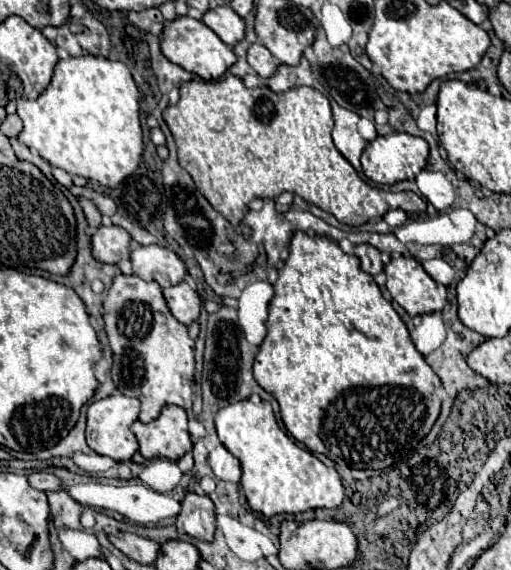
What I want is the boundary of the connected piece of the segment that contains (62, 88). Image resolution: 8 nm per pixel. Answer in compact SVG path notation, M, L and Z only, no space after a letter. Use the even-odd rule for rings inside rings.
M93 55L61 59L55 65L51 85L35 101L17 101L17 115L23 121L23 131L17 135L17 141L35 149L53 167L61 167L71 175L99 181L103 187L117 187L125 177L135 173L141 163L143 133L139 125L139 91L131 71L121 61Z

